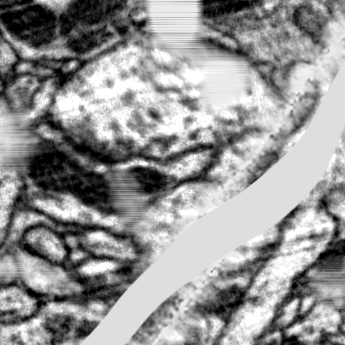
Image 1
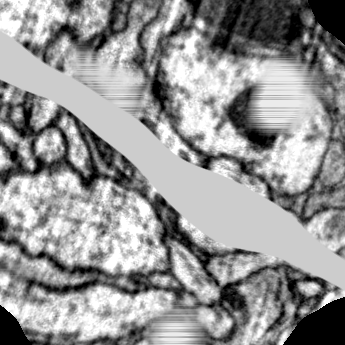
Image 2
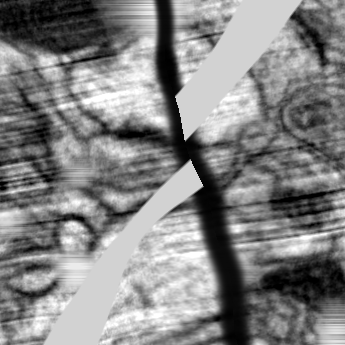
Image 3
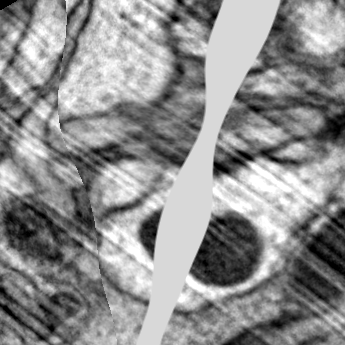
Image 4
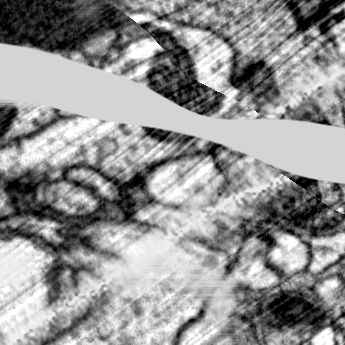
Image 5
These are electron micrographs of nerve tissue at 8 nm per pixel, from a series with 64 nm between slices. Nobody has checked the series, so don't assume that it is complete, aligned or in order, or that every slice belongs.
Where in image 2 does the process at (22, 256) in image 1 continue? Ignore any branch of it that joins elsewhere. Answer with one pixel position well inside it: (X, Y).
(64, 57)

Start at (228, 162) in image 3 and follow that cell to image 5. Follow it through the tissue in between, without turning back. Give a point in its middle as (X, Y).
(191, 179)

